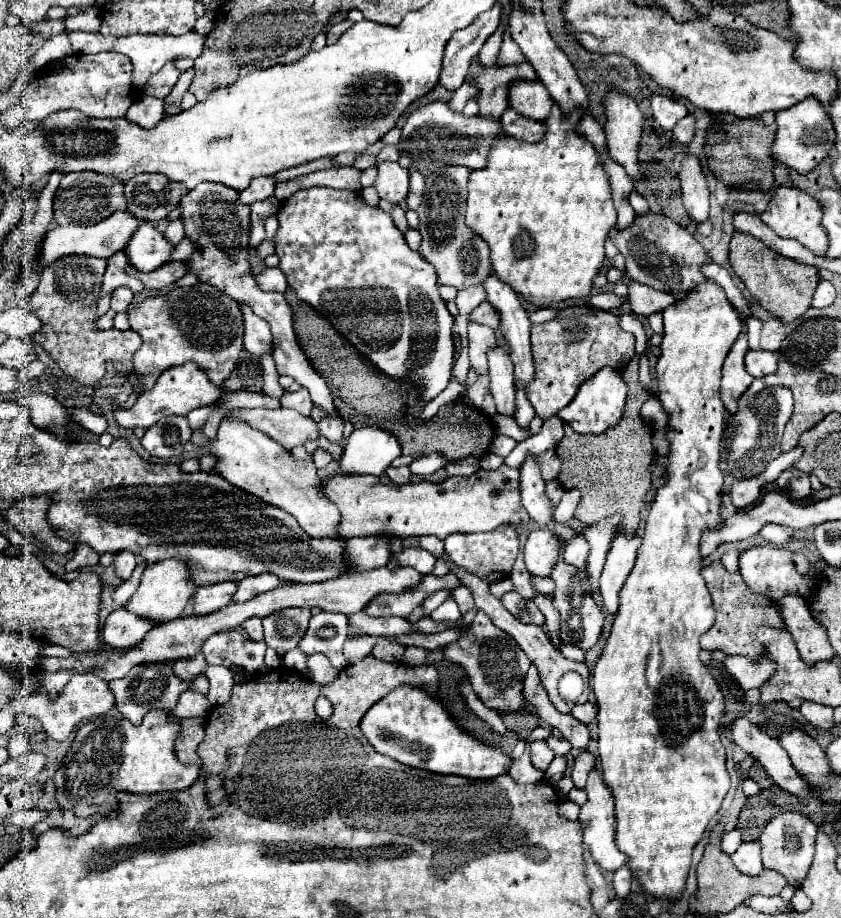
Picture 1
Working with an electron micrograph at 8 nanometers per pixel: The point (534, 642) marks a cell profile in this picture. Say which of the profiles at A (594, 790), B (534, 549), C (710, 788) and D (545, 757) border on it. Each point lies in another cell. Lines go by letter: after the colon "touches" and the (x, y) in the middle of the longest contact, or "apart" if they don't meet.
A: apart
B: apart
C: touches (589, 681)
D: apart

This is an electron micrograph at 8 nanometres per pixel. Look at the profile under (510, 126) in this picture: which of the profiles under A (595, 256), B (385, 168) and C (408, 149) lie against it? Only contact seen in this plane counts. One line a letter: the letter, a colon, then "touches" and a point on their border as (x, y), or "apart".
A: touches (527, 140)
B: apart
C: touches (501, 126)

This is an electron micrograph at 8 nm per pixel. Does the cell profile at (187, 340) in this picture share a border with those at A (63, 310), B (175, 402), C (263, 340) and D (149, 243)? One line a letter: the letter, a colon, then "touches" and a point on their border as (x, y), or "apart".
A: touches (140, 345)
B: touches (181, 364)
C: touches (243, 324)
D: apart

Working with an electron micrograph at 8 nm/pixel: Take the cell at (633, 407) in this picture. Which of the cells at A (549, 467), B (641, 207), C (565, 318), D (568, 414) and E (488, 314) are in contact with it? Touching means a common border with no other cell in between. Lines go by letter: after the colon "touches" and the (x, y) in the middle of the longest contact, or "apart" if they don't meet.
A: touches (561, 463)
B: apart
C: touches (627, 362)
D: touches (615, 424)
E: apart

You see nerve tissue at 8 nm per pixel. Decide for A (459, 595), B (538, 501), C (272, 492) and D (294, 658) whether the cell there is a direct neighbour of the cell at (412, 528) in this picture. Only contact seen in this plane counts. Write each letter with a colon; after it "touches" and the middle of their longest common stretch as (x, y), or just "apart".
A: apart
B: touches (520, 495)
C: touches (336, 506)
D: apart

